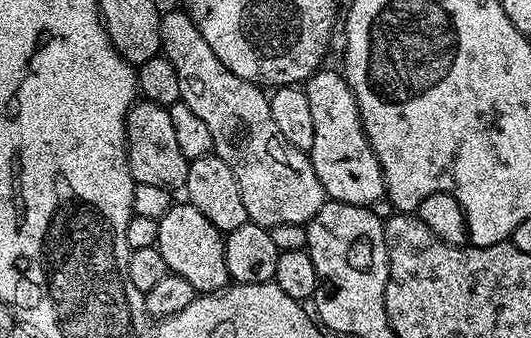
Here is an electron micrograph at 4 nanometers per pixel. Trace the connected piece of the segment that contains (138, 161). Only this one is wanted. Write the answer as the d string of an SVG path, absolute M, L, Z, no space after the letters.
M143 98L137 99L128 112L126 138L130 174L137 184L162 186L169 190L183 189L190 161L185 158L178 146L174 122L170 122L168 109Z

